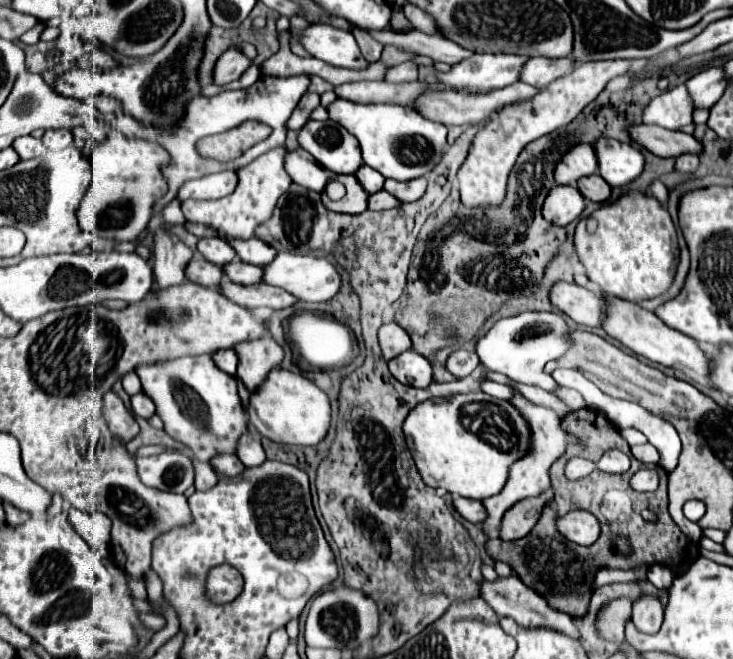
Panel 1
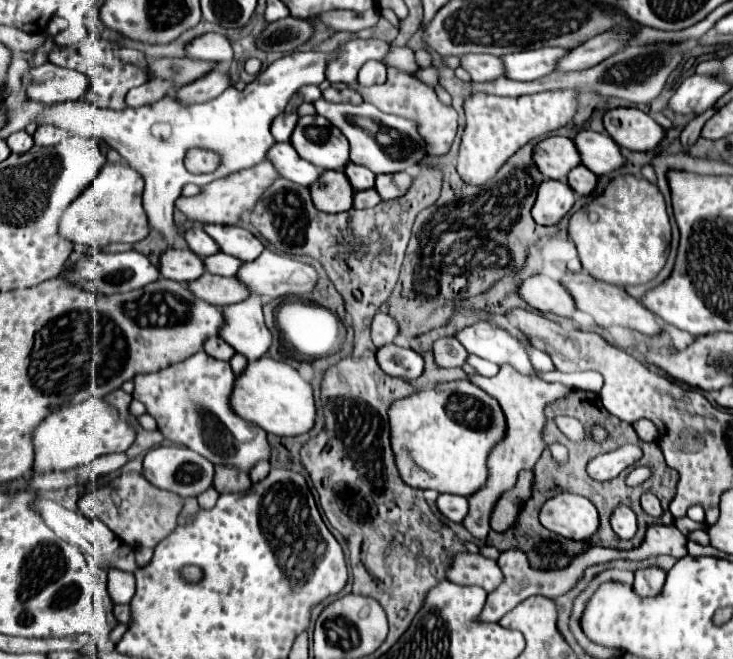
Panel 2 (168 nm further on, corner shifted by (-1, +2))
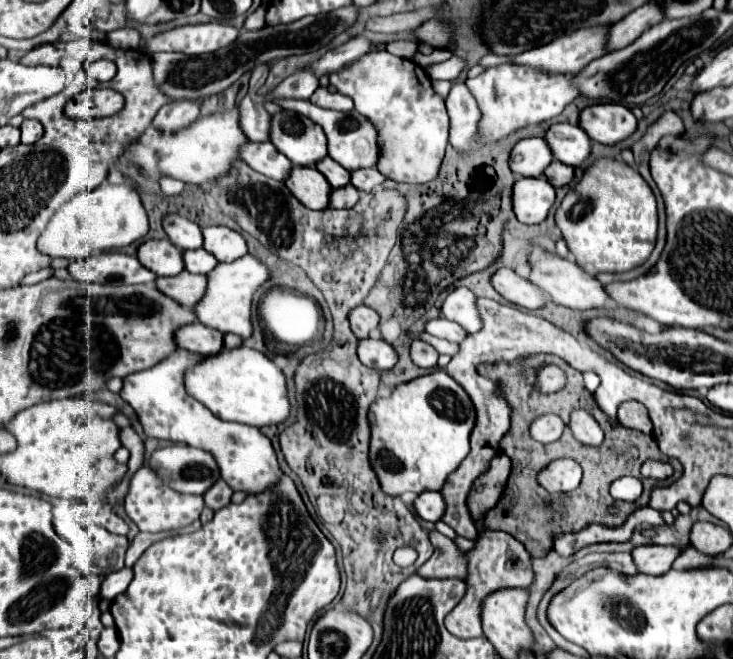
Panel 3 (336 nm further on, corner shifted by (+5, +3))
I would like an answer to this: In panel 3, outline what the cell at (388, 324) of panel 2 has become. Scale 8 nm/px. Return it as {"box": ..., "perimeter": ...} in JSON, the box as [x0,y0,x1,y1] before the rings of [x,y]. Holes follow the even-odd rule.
{"box":[349,305,379,339],"perimeter":[[[359,305],[349,311],[349,323],[351,323],[351,331],[355,333],[355,337],[365,339],[379,325],[379,315],[371,307]]]}

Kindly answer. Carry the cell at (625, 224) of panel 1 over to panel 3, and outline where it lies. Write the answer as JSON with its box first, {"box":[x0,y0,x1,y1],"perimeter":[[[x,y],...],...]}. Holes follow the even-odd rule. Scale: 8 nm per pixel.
{"box":[555,159,655,273],"perimeter":[[[595,159],[581,181],[563,197],[555,211],[555,223],[581,269],[589,273],[623,273],[639,267],[655,247],[655,195],[647,181],[625,161]]]}

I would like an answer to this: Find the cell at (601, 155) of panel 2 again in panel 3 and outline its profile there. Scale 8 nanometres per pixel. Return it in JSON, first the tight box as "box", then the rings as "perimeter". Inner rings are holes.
{"box":[545,123,591,167],"perimeter":[[[555,123],[547,129],[545,141],[553,153],[553,159],[567,163],[571,167],[581,165],[591,151],[591,141],[577,125]]]}

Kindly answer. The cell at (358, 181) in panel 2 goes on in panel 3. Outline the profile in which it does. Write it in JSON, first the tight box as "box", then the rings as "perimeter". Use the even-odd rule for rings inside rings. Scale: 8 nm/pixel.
{"box":[315,157,349,189],"perimeter":[[[323,157],[315,167],[317,167],[317,171],[321,171],[321,175],[325,175],[327,183],[333,189],[349,183],[349,171],[345,167],[341,167],[337,161],[333,161],[331,157]]]}

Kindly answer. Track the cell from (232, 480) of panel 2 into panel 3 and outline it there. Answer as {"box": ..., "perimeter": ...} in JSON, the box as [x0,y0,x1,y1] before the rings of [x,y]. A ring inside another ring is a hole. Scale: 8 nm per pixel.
{"box":[203,479,233,511],"perimeter":[[[219,479],[219,483],[215,483],[203,497],[205,497],[205,505],[207,505],[209,509],[217,511],[217,509],[225,507],[225,505],[231,501],[231,495],[233,495],[231,487],[229,487],[223,479]]]}

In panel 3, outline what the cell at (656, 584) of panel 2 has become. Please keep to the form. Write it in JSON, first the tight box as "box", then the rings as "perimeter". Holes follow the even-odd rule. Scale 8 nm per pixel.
{"box":[631,545,681,575],"perimeter":[[[639,545],[631,551],[639,573],[661,575],[671,569],[671,563],[681,555],[681,547],[673,545]]]}

